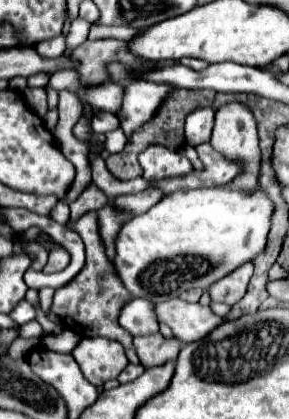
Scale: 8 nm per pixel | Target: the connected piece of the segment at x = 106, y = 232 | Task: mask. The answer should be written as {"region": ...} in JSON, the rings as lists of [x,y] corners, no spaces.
{"region":[[[108,203],[106,207],[102,207],[98,211],[98,229],[100,229],[100,237],[104,241],[104,253],[108,257],[108,261],[114,259],[116,255],[116,247],[114,247],[114,239],[118,235],[118,231],[122,229],[122,225],[126,221],[130,221],[134,215],[124,213],[124,211],[116,211],[116,207],[112,203]]]}

